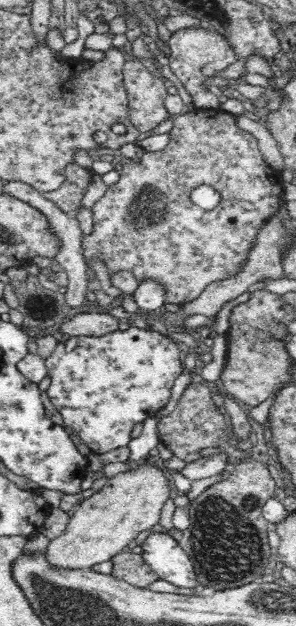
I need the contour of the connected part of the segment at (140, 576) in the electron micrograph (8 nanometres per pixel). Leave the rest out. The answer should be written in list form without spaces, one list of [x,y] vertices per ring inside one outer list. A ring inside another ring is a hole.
[[[132,552],[117,553],[111,559],[113,568],[111,574],[138,588],[148,588],[159,577],[145,562],[140,554]]]

